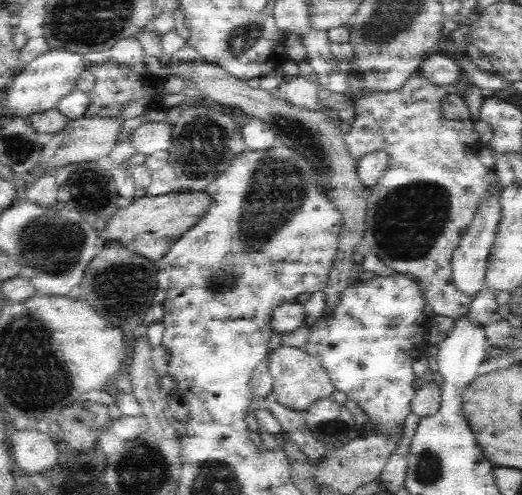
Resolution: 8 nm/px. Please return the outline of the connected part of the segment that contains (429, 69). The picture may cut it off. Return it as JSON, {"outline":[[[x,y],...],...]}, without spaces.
{"outline":[[[434,51],[427,56],[420,66],[417,74],[434,82],[438,86],[461,85],[463,81],[463,70],[451,57]]]}

